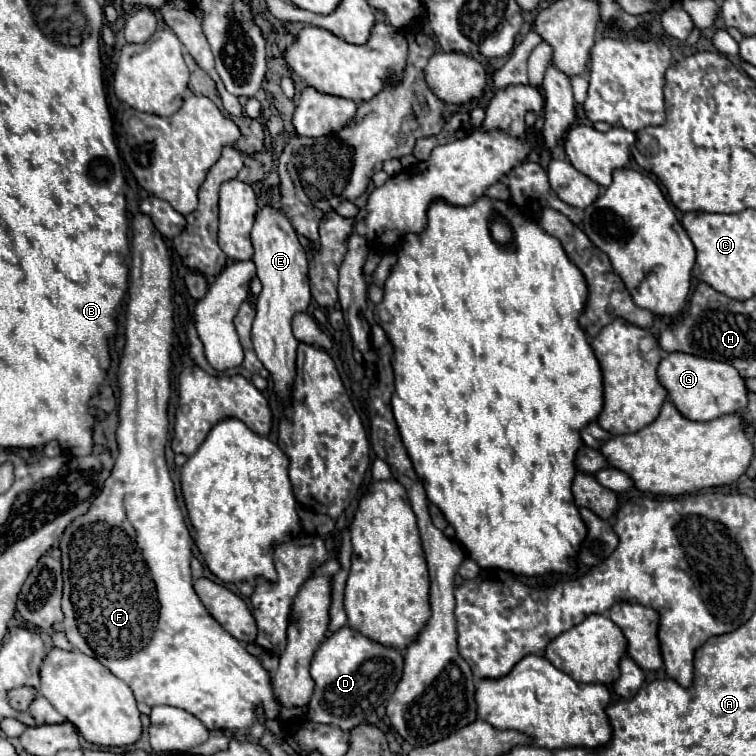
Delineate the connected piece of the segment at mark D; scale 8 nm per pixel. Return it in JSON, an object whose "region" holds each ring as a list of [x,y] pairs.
{"region":[[[343,627],[321,643],[317,649],[311,675],[315,681],[315,693],[309,701],[307,719],[327,725],[337,725],[341,729],[355,729],[365,723],[379,705],[385,705],[393,695],[403,673],[403,655],[391,647],[377,645],[363,637],[361,633]]]}

